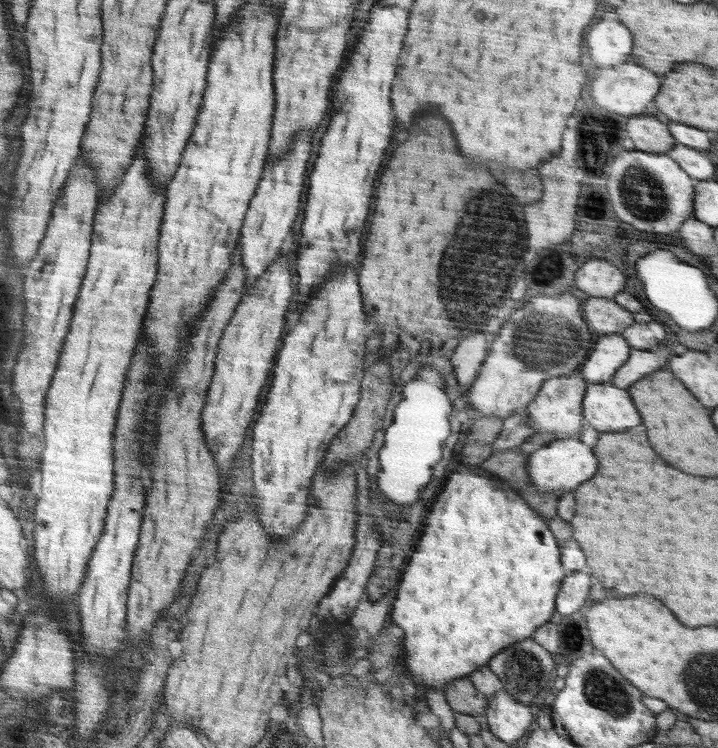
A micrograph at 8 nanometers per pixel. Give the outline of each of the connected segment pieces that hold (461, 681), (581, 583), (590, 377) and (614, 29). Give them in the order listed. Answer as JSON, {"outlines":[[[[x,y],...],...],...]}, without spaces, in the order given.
{"outlines":[[[[470,676],[457,678],[455,682],[447,684],[444,692],[447,703],[455,713],[467,714],[478,719],[486,716],[488,697],[476,690]]],[[[572,573],[563,582],[563,588],[559,590],[556,612],[562,617],[578,614],[578,610],[584,606],[584,600],[590,590],[590,578],[586,574]]],[[[622,334],[602,335],[595,344],[587,361],[583,362],[578,373],[589,386],[610,382],[614,373],[634,351]]],[[[604,14],[586,34],[588,54],[598,66],[616,66],[630,60],[633,36],[626,26],[618,22],[618,16]]]]}

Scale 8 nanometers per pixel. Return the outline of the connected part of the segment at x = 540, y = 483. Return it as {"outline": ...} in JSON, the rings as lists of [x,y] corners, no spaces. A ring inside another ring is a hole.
{"outline":[[[579,438],[556,439],[540,449],[530,453],[526,458],[527,475],[530,484],[540,492],[555,492],[562,496],[572,492],[580,482],[592,478],[598,470],[598,460],[592,454],[592,448],[583,443]]]}

